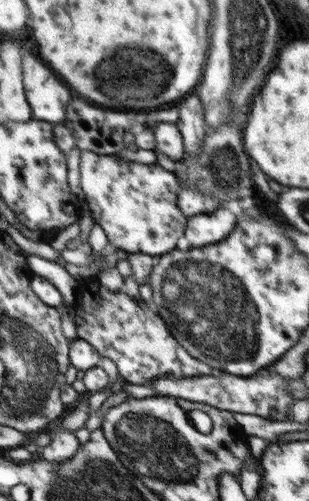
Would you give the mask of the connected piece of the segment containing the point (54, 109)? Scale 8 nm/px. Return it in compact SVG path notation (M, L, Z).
M28 48L22 50L23 88L32 110L32 119L62 124L72 98L52 70L48 70Z

